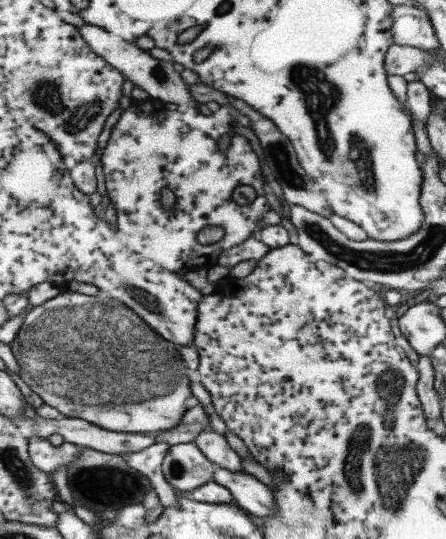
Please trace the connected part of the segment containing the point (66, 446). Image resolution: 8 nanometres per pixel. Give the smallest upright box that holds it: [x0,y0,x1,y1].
[29,437,82,473]

